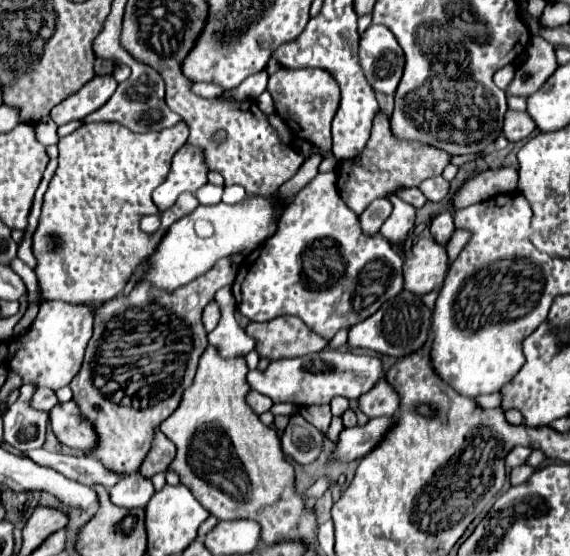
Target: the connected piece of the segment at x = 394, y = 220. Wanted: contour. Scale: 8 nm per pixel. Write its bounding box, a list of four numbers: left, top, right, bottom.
[381,195,415,243]

